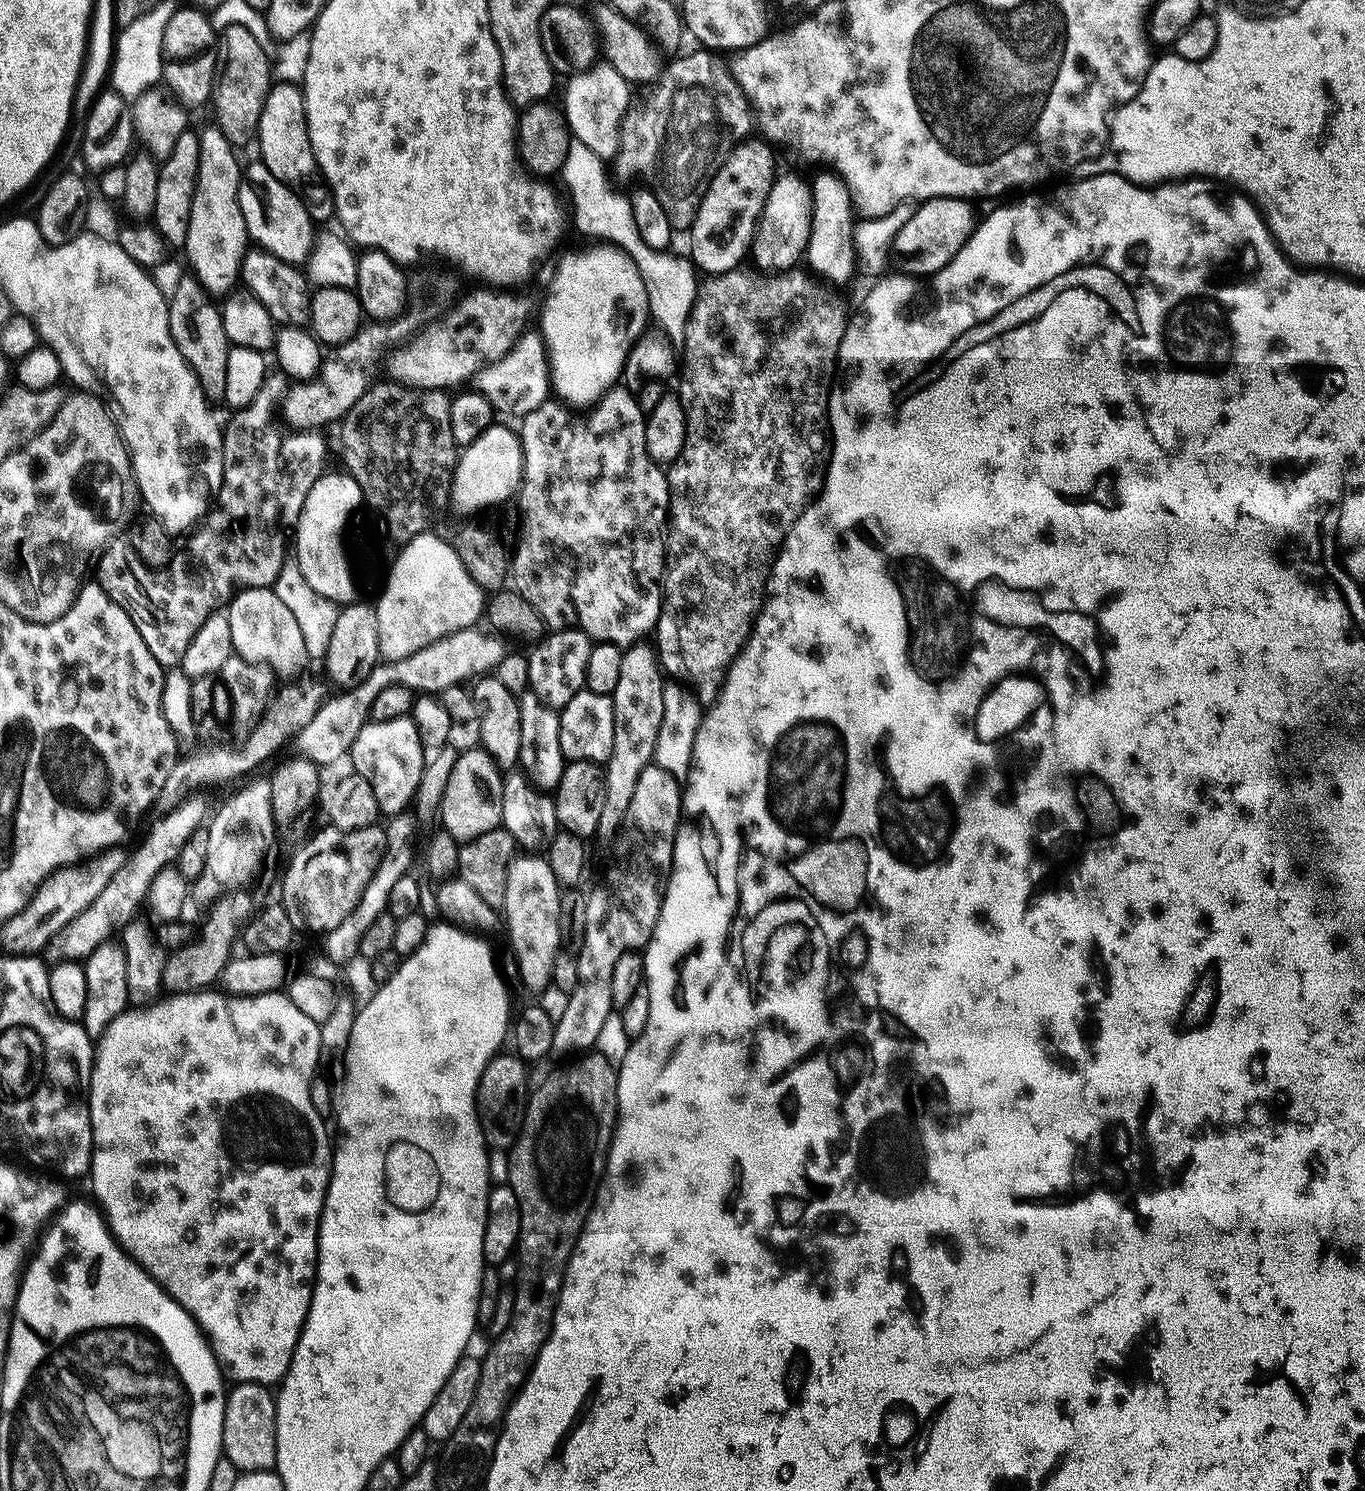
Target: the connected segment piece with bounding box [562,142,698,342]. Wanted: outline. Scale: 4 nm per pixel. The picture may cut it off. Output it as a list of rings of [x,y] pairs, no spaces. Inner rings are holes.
[[[573,142],[568,145],[568,157],[565,158],[562,173],[565,174],[567,182],[570,184],[570,192],[574,200],[576,210],[576,228],[580,232],[585,232],[588,236],[600,234],[600,238],[611,240],[618,248],[627,252],[631,256],[636,269],[640,272],[640,277],[644,280],[644,289],[648,291],[648,311],[655,317],[656,315],[666,324],[664,331],[674,342],[684,339],[684,327],[688,321],[688,315],[692,309],[692,303],[696,301],[696,290],[698,287],[697,269],[687,255],[675,256],[672,250],[661,250],[646,246],[642,242],[642,234],[638,234],[638,226],[634,226],[634,214],[632,205],[627,195],[623,196],[620,192],[612,189],[612,184],[608,181],[601,166],[601,157],[595,156],[586,145]]]

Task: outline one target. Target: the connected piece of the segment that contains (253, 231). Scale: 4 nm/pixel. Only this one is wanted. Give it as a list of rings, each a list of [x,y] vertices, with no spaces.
[[[262,162],[255,163],[247,165],[246,178],[240,181],[240,205],[249,237],[271,256],[293,266],[303,265],[314,238],[314,221],[308,217],[303,199],[289,185],[274,178]]]

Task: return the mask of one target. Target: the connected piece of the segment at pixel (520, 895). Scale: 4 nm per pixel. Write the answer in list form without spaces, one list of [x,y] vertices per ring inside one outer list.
[[[520,854],[512,861],[508,870],[506,902],[502,916],[508,919],[508,940],[516,955],[516,966],[520,970],[520,980],[536,994],[549,991],[554,974],[554,958],[562,950],[560,947],[560,927],[558,910],[562,889],[550,874],[547,859],[536,854]]]

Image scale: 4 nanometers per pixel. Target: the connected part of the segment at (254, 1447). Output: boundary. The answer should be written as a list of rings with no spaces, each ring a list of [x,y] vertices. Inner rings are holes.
[[[245,1384],[235,1385],[236,1389],[227,1393],[224,1402],[224,1425],[222,1426],[222,1452],[223,1455],[238,1466],[241,1473],[271,1472],[276,1467],[276,1396],[265,1385]]]

